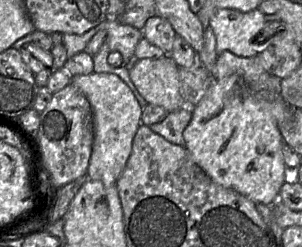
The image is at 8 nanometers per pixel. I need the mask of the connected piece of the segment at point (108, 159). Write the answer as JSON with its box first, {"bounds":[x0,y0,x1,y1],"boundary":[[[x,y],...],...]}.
{"bounds":[71,72,142,186],"boundary":[[[92,72],[71,77],[71,83],[85,95],[93,114],[94,141],[87,168],[88,179],[101,181],[106,186],[116,185],[131,154],[142,109],[131,89],[117,75]]]}

